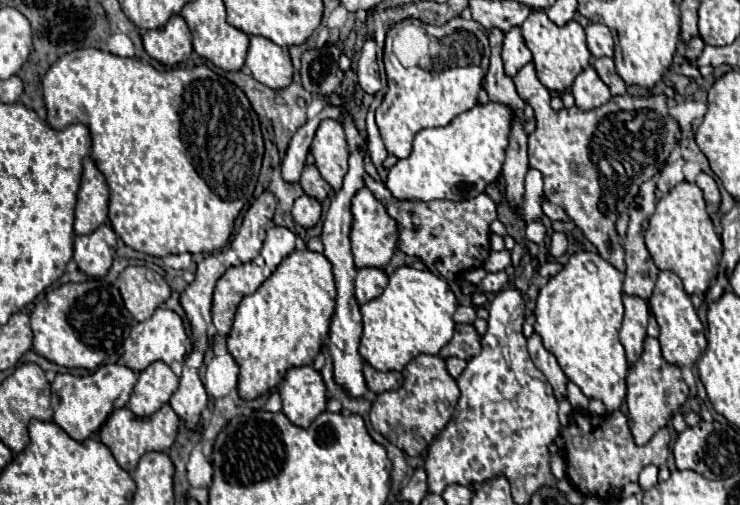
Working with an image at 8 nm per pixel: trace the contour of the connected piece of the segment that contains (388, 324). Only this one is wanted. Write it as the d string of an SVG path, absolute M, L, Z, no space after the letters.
M398 267L390 277L384 293L366 305L360 307L364 319L364 333L360 341L360 355L378 371L402 371L410 359L416 355L438 355L438 351L452 339L454 335L454 311L456 297L450 291L448 283L430 271L418 271L412 267Z

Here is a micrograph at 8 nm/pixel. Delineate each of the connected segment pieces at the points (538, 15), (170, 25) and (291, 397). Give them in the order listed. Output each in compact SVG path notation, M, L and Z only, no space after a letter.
M532 11L530 17L522 23L520 31L526 41L526 47L534 55L536 75L540 83L552 93L566 91L574 83L574 79L590 65L592 55L588 53L588 47L586 47L586 35L576 21L568 21L568 25L558 27L546 17L544 11Z
M180 15L170 17L168 23L160 29L146 31L142 41L146 53L168 67L184 63L192 53L192 35Z
M310 365L294 367L288 371L280 385L282 413L296 425L308 429L308 425L326 411L326 387L318 371Z

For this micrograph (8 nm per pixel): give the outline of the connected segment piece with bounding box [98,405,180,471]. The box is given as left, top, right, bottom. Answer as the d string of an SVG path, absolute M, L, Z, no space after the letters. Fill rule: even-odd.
M164 405L148 421L138 419L130 409L124 407L124 409L116 409L108 417L106 425L100 429L98 435L100 435L100 441L112 451L116 463L124 471L134 471L144 453L148 453L148 451L166 451L174 443L174 439L178 435L178 425L180 425L180 419L178 419L178 415L174 413L174 409L170 405ZM170 433L172 433L172 441L170 441Z

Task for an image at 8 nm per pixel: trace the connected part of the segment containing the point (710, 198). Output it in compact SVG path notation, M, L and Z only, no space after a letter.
M700 173L700 175L696 177L696 181L694 181L694 183L696 183L696 185L702 189L702 193L704 193L706 211L708 211L710 215L714 215L714 213L718 211L718 205L720 205L720 191L718 191L716 181L714 181L710 175Z

